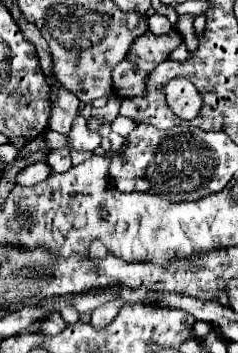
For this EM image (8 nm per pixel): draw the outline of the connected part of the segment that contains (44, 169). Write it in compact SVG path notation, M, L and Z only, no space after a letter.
M33 163L17 173L17 183L25 187L33 187L49 177L49 165L47 163Z

